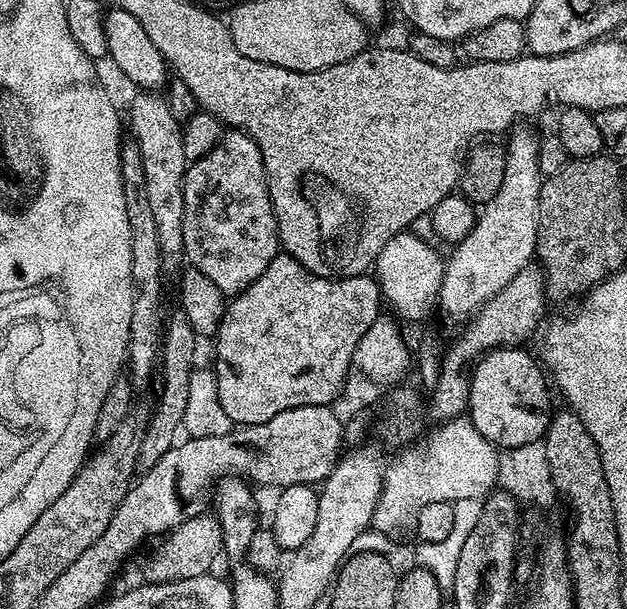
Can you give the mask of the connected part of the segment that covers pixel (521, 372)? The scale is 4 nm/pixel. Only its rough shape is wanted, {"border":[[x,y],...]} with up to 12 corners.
{"border":[[523,347],[475,362],[466,412],[500,450],[542,442],[544,366]]}

